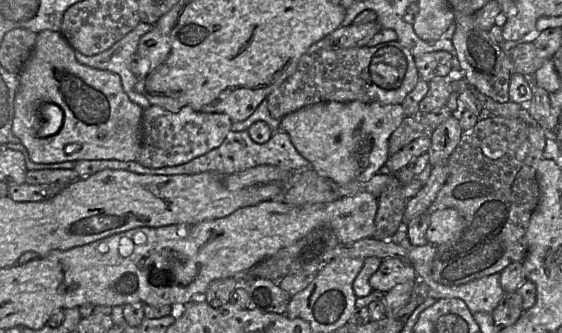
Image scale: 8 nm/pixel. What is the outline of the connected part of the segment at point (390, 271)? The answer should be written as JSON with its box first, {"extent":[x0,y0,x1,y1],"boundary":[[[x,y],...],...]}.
{"extent":[370,258,417,293],"boundary":[[[398,258],[382,259],[379,269],[370,277],[373,290],[386,293],[398,284],[414,282],[417,273],[411,263]]]}

